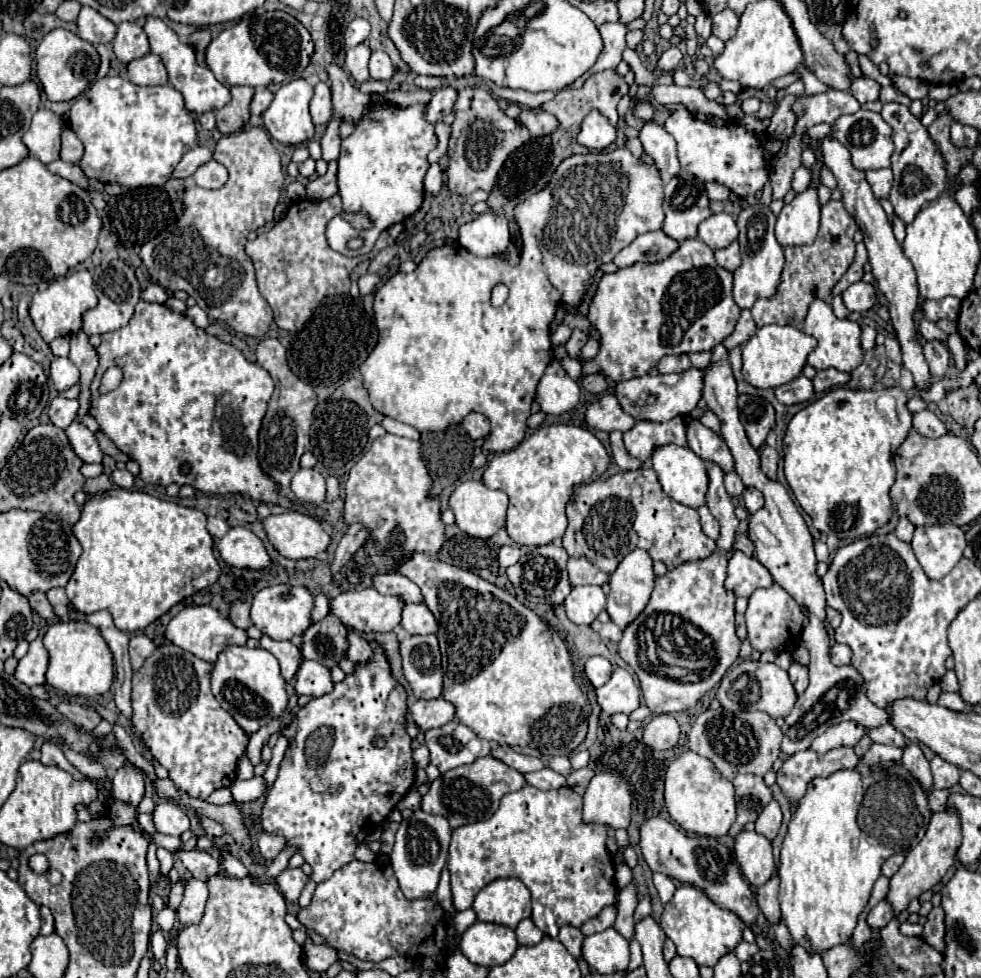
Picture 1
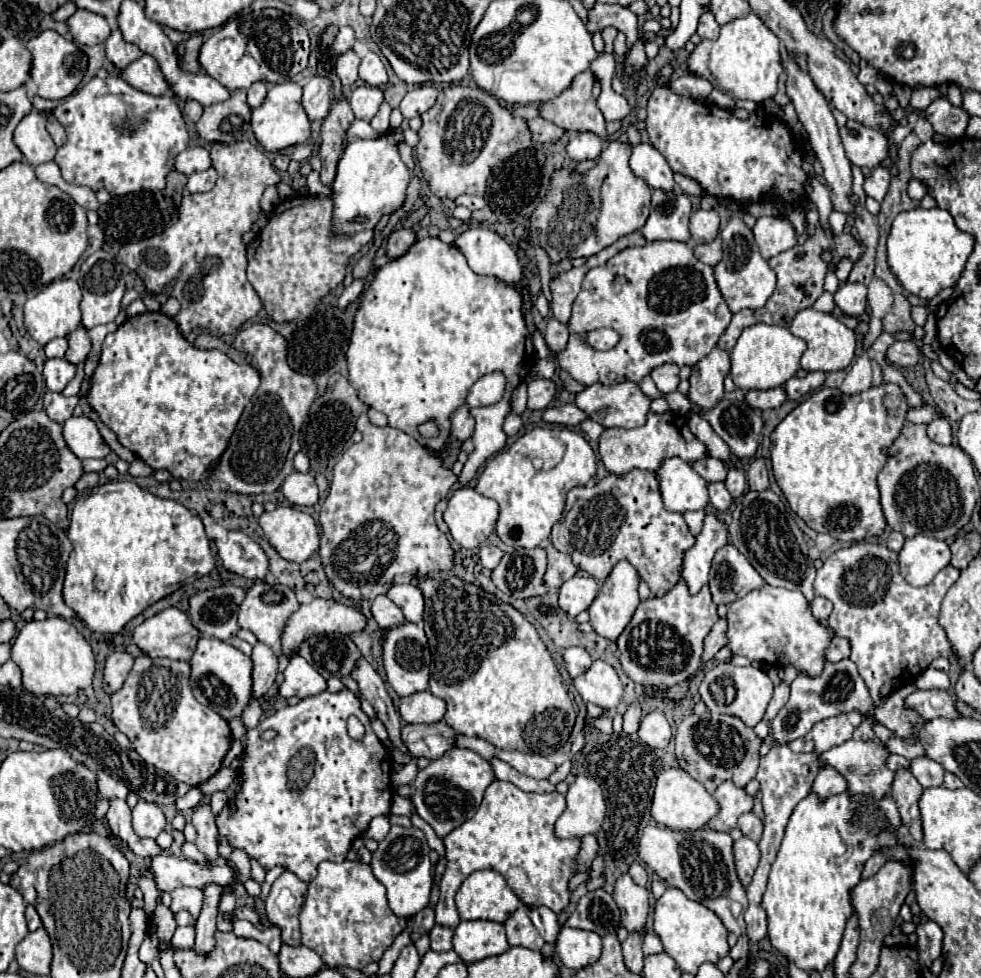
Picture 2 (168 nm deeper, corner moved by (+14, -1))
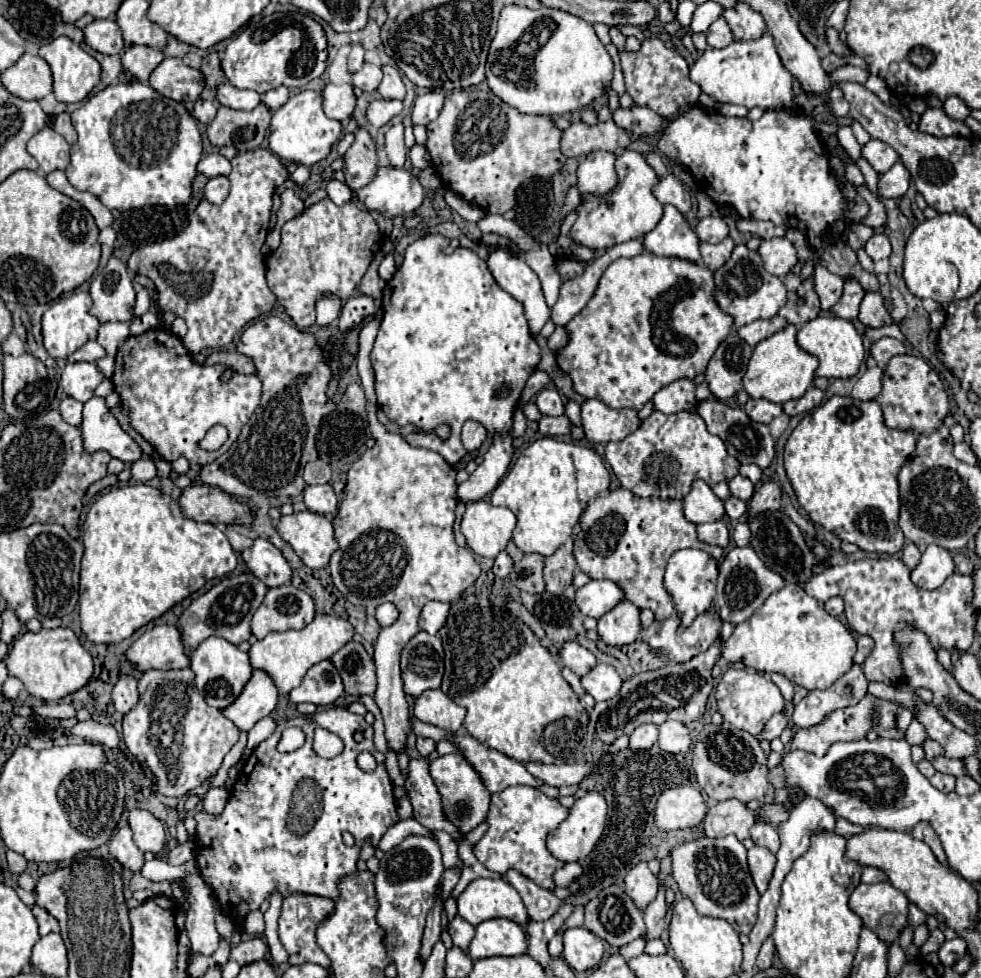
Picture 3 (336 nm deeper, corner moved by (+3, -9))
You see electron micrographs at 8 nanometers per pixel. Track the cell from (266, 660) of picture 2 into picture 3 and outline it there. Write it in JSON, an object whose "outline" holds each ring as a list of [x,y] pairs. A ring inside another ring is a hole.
{"outline":[[[255,669],[243,693],[233,705],[223,711],[223,715],[229,717],[241,731],[251,731],[259,719],[271,715],[277,705],[277,699],[279,691],[273,679],[269,679],[265,671]]]}

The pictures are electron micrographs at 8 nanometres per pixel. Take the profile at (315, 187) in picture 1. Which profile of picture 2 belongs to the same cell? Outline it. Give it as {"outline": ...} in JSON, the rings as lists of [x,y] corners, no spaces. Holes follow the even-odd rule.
{"outline":[[[342,99],[340,103],[334,103],[328,117],[322,123],[322,145],[320,145],[320,157],[324,171],[320,171],[320,179],[326,185],[332,185],[336,177],[336,165],[342,157],[342,151],[348,143],[346,131],[354,121],[354,113],[350,109],[350,103]]]}

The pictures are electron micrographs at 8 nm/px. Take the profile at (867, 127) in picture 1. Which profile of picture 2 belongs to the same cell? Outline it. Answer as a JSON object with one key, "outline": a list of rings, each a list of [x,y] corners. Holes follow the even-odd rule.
{"outline":[[[848,121],[844,127],[840,127],[840,137],[846,157],[852,165],[872,169],[878,167],[880,161],[888,155],[888,141],[878,129],[870,129],[856,121]]]}

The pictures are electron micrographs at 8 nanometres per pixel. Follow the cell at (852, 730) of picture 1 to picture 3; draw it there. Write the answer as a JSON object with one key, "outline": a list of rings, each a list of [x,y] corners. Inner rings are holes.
{"outline":[[[867,695],[855,707],[833,711],[821,725],[815,725],[815,727],[809,727],[809,729],[797,729],[797,733],[791,739],[791,749],[793,751],[797,751],[797,749],[799,751],[809,751],[813,755],[825,755],[825,751],[829,751],[829,747],[833,743],[837,743],[837,741],[861,741],[861,739],[867,737],[867,733],[871,729],[875,729],[879,733],[879,737],[903,739],[903,733],[899,733],[895,719],[897,719],[897,705],[893,705],[889,701],[881,701],[873,695]]]}

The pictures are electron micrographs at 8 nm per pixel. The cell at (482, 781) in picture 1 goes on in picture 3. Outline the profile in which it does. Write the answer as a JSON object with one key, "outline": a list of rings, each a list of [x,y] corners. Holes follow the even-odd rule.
{"outline":[[[451,753],[451,755],[445,755],[445,757],[437,757],[429,765],[429,769],[431,769],[431,777],[437,785],[437,791],[441,795],[441,805],[443,805],[443,811],[445,811],[445,819],[449,819],[461,831],[461,835],[467,835],[481,821],[487,819],[491,793],[487,791],[481,775],[477,775],[473,765],[461,753]]]}

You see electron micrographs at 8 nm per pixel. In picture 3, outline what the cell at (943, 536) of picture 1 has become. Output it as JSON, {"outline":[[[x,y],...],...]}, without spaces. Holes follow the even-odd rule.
{"outline":[[[929,545],[919,561],[919,565],[911,571],[911,581],[925,591],[933,591],[945,583],[947,577],[951,577],[955,571],[953,557],[947,549]]]}

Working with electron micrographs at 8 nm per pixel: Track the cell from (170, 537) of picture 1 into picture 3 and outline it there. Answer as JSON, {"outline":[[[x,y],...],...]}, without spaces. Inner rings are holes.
{"outline":[[[143,483],[111,487],[111,491],[94,498],[83,523],[83,547],[79,616],[83,633],[93,643],[119,643],[131,637],[135,629],[163,615],[175,603],[199,591],[205,583],[229,575],[237,565],[237,557],[223,531],[211,523],[187,519],[177,501]]]}

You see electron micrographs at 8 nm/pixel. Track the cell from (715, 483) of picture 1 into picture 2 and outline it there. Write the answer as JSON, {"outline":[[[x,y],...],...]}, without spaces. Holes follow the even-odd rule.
{"outline":[[[708,515],[700,535],[696,537],[694,547],[684,551],[680,579],[688,585],[690,595],[696,595],[708,583],[712,557],[720,547],[726,545],[726,535],[726,525],[716,515]]]}

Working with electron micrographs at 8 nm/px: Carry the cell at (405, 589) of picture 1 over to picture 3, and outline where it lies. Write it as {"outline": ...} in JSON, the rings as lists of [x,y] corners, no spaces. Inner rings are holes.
{"outline":[[[429,601],[419,615],[419,629],[427,631],[429,635],[435,635],[443,627],[447,613],[449,613],[449,603]]]}

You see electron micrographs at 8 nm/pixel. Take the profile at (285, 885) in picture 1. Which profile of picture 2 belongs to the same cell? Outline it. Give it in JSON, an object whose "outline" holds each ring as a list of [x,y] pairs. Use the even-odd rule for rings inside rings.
{"outline":[[[284,871],[272,885],[266,899],[266,919],[272,925],[278,925],[282,931],[282,943],[298,947],[300,945],[300,927],[298,915],[304,905],[308,883],[298,879],[294,873]]]}

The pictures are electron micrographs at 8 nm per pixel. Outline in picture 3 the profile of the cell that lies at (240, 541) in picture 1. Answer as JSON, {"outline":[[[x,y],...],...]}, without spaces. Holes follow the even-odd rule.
{"outline":[[[255,539],[251,547],[241,551],[249,571],[257,575],[267,587],[281,587],[291,581],[291,567],[281,551],[267,539]]]}

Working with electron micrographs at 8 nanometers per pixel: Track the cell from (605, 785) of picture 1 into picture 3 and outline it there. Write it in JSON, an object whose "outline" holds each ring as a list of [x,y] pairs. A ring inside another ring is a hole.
{"outline":[[[589,791],[585,797],[577,799],[575,805],[571,807],[569,817],[547,837],[547,849],[561,861],[571,863],[571,861],[581,861],[585,859],[593,847],[597,845],[597,841],[603,835],[605,829],[605,821],[607,821],[607,803],[605,797],[597,791]]]}

